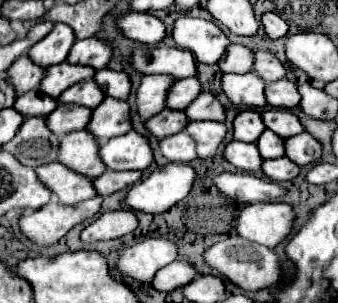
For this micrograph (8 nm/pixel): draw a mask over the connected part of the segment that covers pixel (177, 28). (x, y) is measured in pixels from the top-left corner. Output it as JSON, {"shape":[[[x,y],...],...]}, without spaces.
{"shape":[[[193,17],[175,19],[173,41],[177,47],[191,51],[199,63],[217,63],[229,45],[229,39],[213,21]]]}

